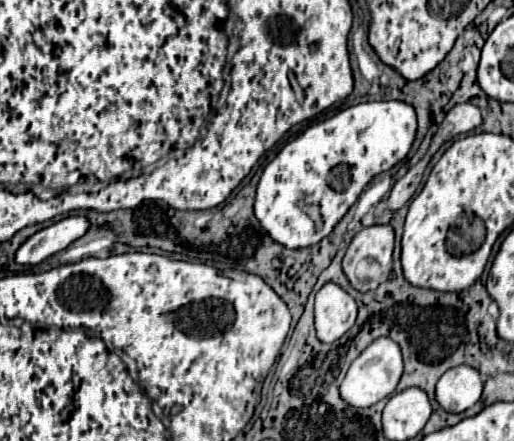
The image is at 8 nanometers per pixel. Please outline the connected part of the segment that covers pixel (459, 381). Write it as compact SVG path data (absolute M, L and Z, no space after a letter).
M468 364L450 368L436 384L436 400L446 412L464 412L482 396L480 372Z

